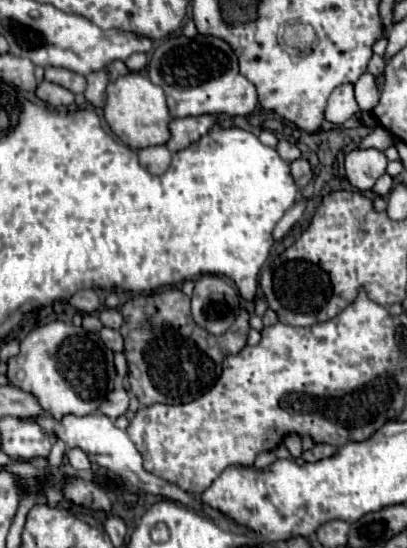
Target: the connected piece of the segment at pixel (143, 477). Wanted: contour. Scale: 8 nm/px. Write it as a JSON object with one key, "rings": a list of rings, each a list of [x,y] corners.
{"rings":[[[47,414],[47,418],[27,418],[31,422],[39,422],[39,426],[43,426],[43,430],[47,430],[47,436],[57,436],[59,440],[63,440],[67,444],[67,448],[81,448],[91,462],[99,464],[101,468],[107,468],[109,472],[113,472],[115,476],[121,476],[125,482],[131,482],[135,488],[139,490],[145,490],[149,494],[159,494],[159,496],[165,496],[169,500],[177,500],[189,508],[201,508],[207,516],[211,516],[213,520],[221,522],[223,526],[227,526],[229,530],[233,532],[245,532],[245,526],[239,526],[235,522],[231,522],[229,518],[225,518],[223,514],[219,514],[217,510],[209,508],[209,506],[203,506],[195,500],[193,494],[189,492],[183,492],[181,488],[177,488],[175,484],[169,484],[149,472],[143,470],[143,458],[139,454],[139,450],[135,448],[135,444],[131,442],[131,438],[127,436],[125,430],[119,430],[107,416],[103,414],[89,414],[89,416],[75,416],[75,414],[67,414],[67,418],[51,418],[51,414]]]}

